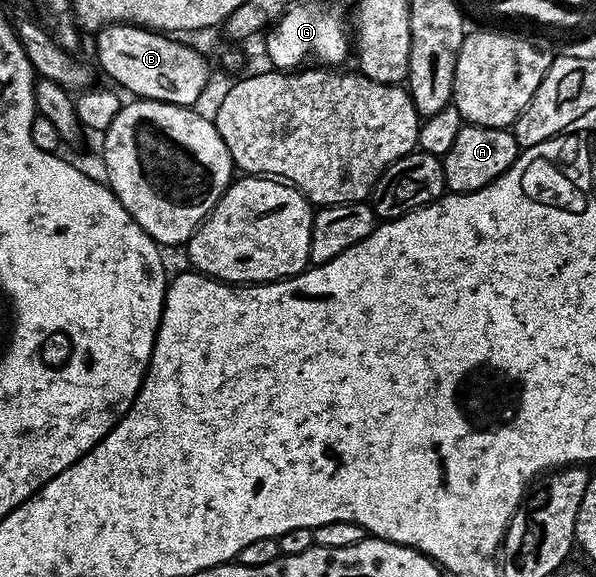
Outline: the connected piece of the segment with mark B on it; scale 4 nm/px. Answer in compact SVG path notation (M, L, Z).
M113 24L103 27L95 38L101 68L117 82L117 87L125 86L137 99L192 108L208 86L207 60L194 47L175 42L172 39L175 37L167 33L131 24Z

